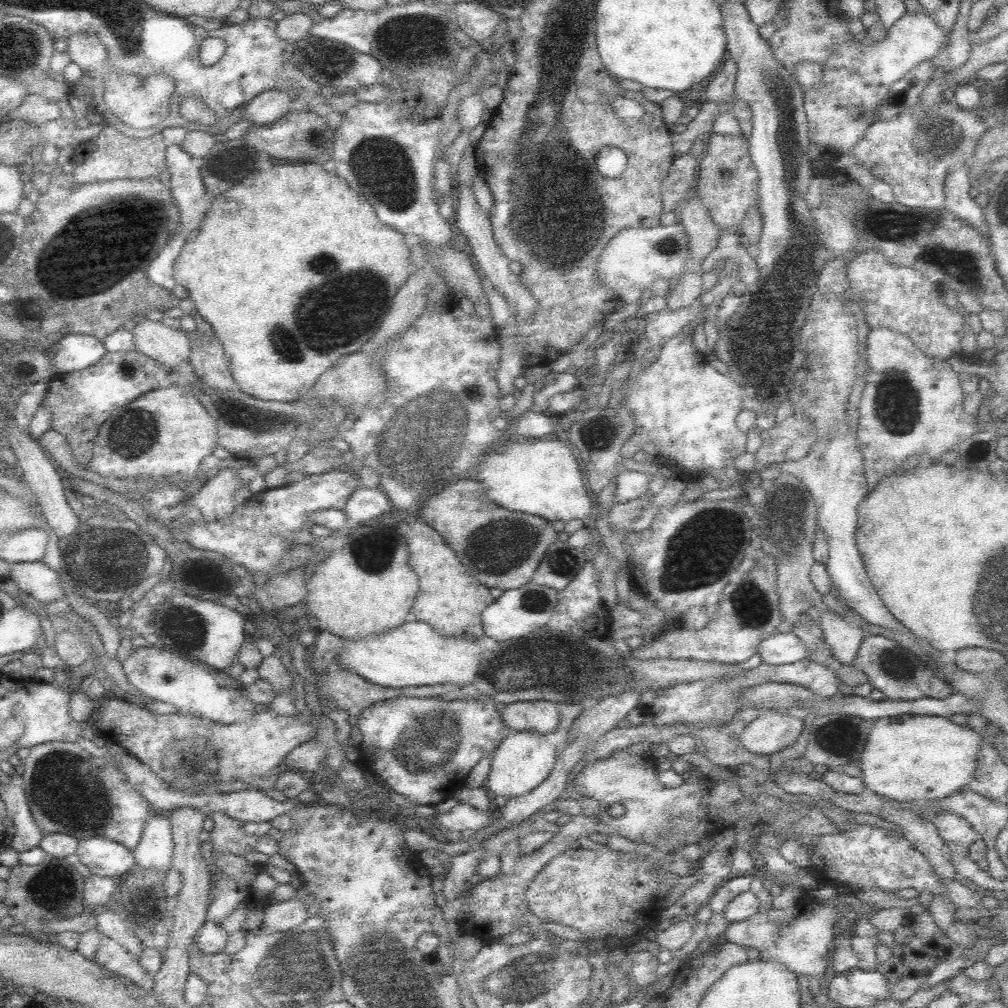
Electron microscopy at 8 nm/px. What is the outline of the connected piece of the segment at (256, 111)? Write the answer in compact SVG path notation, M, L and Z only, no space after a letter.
M272 90L262 92L248 102L242 117L250 124L265 126L280 120L284 114L293 110L292 107L293 98L290 93Z

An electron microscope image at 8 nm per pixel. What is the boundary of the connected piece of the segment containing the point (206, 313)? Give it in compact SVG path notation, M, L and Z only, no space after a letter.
M286 160L283 164L271 164L268 170L258 168L256 171L249 172L239 181L240 182L237 182L234 186L232 186L232 188L228 188L226 192L222 192L220 196L216 196L216 198L214 198L214 202L209 204L210 208L208 208L208 212L206 212L204 220L200 222L200 226L198 226L192 234L188 234L188 238L186 238L186 242L181 248L178 258L176 258L175 263L173 264L173 277L177 285L184 286L184 288L188 290L189 298L192 299L195 304L194 311L199 312L200 316L202 316L206 322L211 324L215 337L220 339L220 343L223 346L223 351L225 352L227 358L228 368L230 368L230 372L232 372L232 376L234 376L234 380L236 380L236 384L238 384L237 388L240 388L240 391L250 396L254 396L262 400L290 402L303 398L306 394L311 393L320 376L322 376L322 374L324 374L330 366L334 366L338 358L348 356L348 354L352 354L352 352L360 350L360 348L362 348L362 346L364 346L364 344L366 344L366 342L368 342L370 338L373 338L374 334L378 332L378 328L380 328L380 322L382 322L384 314L386 314L386 312L388 312L388 308L392 306L394 295L411 275L411 249L406 244L406 241L404 241L405 233L399 232L395 228L381 223L378 215L373 209L373 206L362 194L360 194L360 192L352 190L352 188L350 188L350 184L344 180L344 177L338 176L335 172L326 171L324 166L320 163L312 162L310 160Z

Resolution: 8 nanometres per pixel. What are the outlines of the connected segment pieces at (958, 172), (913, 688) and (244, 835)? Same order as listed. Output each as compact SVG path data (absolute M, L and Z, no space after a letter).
M956 166L946 176L944 185L945 207L956 218L963 219L978 232L984 232L985 229L988 229L982 209L975 202L975 199L968 194L972 187L969 168L967 166Z
M882 635L866 636L859 644L851 664L862 671L867 683L874 689L882 691L886 699L901 701L924 697L945 699L954 692L947 680L938 679L914 653Z
M209 809L208 816L214 821L214 829L208 840L213 848L243 857L254 850L258 840L273 828L270 821L241 822L222 810Z

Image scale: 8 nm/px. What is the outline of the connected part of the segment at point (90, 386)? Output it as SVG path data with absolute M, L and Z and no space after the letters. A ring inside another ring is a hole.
M134 350L106 352L96 364L80 372L59 373L48 382L44 398L52 411L50 428L66 437L75 460L82 466L87 466L93 457L94 437L111 411L131 403L148 391L172 386L174 383L168 382L170 372L172 370L168 367ZM86 420L92 420L92 425L88 428L84 428Z

